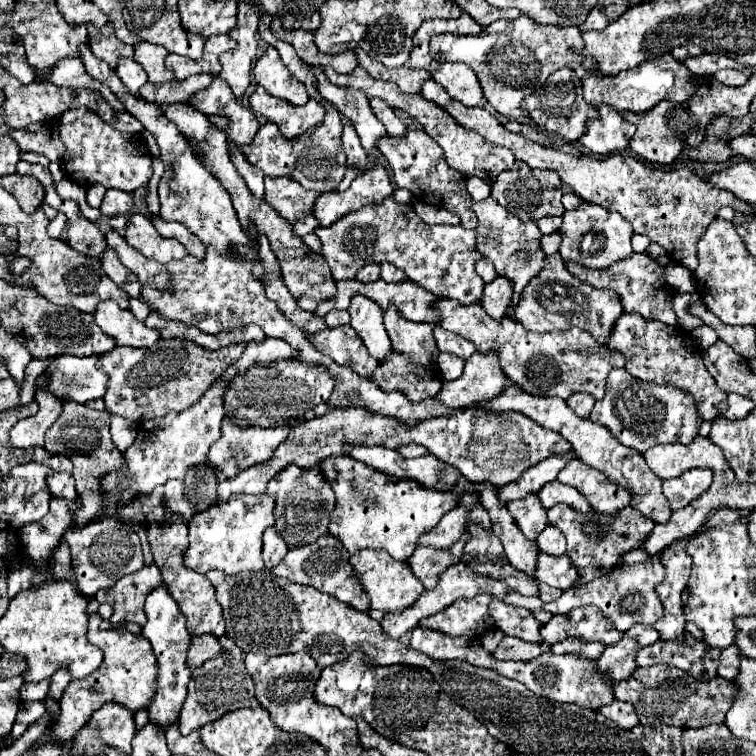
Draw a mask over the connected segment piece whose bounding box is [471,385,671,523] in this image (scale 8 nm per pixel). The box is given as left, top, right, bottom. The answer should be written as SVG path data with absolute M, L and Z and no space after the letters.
M507 385L503 387L503 391L489 401L479 401L479 403L471 403L471 407L479 407L483 411L491 411L491 413L503 413L503 411L517 411L523 413L525 417L533 419L537 425L557 431L561 433L571 445L573 451L577 453L577 457L587 463L593 469L599 469L603 475L607 475L613 483L621 485L623 489L627 489L631 493L631 507L639 513L643 513L645 517L649 517L655 523L667 523L671 517L671 509L667 505L667 499L663 497L661 491L661 479L649 469L649 465L645 463L643 455L637 453L631 447L625 447L617 441L615 435L611 435L603 425L593 423L589 419L577 417L571 407L561 399L561 397L535 397L529 395L527 391L523 391L519 385Z

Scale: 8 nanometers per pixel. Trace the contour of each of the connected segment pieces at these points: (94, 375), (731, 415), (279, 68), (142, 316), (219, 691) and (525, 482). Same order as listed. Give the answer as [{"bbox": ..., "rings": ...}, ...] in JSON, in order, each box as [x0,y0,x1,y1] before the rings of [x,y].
[{"bbox":[43,355,107,403],"rings":[[[101,355],[53,357],[43,371],[47,375],[43,389],[61,401],[87,403],[101,399],[107,393],[107,373],[99,367],[99,359]]]},{"bbox":[719,395,755,421],"rings":[[[727,395],[727,401],[719,403],[721,417],[731,419],[731,421],[747,417],[753,409],[755,409],[755,403],[749,397],[743,397],[743,395]]]},{"bbox":[253,47,309,105],"rings":[[[267,47],[265,55],[257,59],[253,67],[257,83],[275,97],[287,99],[291,105],[305,105],[309,95],[301,81],[291,77],[289,69],[279,61],[279,53],[273,47]]]},{"bbox":[129,299,147,321],"rings":[[[131,299],[129,301],[129,311],[135,315],[137,321],[145,321],[147,319],[147,307],[143,305],[143,301],[137,301],[137,299]]]},{"bbox":[179,635,255,735],"rings":[[[227,635],[219,637],[219,645],[223,649],[219,655],[215,655],[213,659],[207,659],[203,665],[191,669],[193,677],[187,685],[187,699],[179,713],[179,731],[183,735],[215,721],[221,715],[219,713],[221,703],[223,703],[223,715],[225,715],[225,713],[241,709],[241,707],[251,707],[255,701],[255,685],[253,685],[251,675],[245,669],[245,653]]]},{"bbox":[499,451,575,501],"rings":[[[567,451],[563,455],[555,455],[555,457],[547,457],[545,461],[533,465],[531,469],[527,469],[517,481],[513,481],[511,485],[505,485],[499,489],[499,499],[503,501],[513,501],[519,497],[527,497],[529,493],[537,493],[545,483],[551,483],[557,479],[559,471],[571,461],[575,459],[573,451]]]}]

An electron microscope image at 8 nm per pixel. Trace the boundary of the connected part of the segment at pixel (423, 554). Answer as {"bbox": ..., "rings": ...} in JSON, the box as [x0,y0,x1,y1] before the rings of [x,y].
{"bbox":[409,529,469,589],"rings":[[[465,529],[461,533],[459,541],[455,541],[447,549],[439,549],[439,553],[433,553],[437,549],[427,547],[427,545],[419,545],[413,551],[413,555],[409,557],[409,567],[423,581],[425,589],[433,589],[435,587],[435,581],[437,581],[439,573],[443,573],[443,569],[459,563],[461,555],[463,555],[463,547],[465,547],[467,541],[469,541],[469,531]]]}

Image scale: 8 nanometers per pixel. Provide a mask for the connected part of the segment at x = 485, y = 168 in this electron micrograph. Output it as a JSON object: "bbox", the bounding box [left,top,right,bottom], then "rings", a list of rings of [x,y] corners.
{"bbox":[323,65,515,185],"rings":[[[330,65],[323,67],[326,77],[335,85],[340,87],[353,87],[353,89],[359,89],[363,91],[367,97],[381,97],[389,107],[393,109],[401,109],[405,113],[409,113],[411,117],[415,117],[427,131],[435,143],[443,149],[445,153],[445,161],[451,169],[471,177],[481,177],[483,181],[487,181],[487,185],[493,185],[493,181],[497,179],[497,175],[505,169],[511,169],[511,165],[515,163],[515,157],[509,149],[503,149],[503,147],[497,147],[497,145],[491,145],[487,143],[479,133],[475,131],[467,131],[463,129],[459,123],[455,123],[447,111],[431,101],[427,101],[423,95],[409,95],[409,93],[403,93],[399,91],[399,87],[391,81],[381,81],[381,79],[373,79],[365,73],[363,67],[357,67],[353,73],[350,74],[340,74],[334,71],[333,67]]]}

